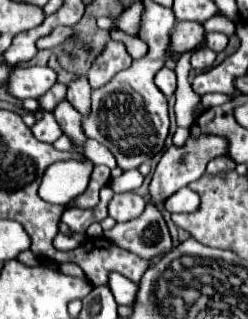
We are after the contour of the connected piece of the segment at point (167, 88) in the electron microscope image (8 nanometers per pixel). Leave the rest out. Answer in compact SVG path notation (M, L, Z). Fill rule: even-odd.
M162 68L162 70L156 74L156 86L162 90L162 94L164 94L166 98L170 98L170 96L174 94L174 90L176 90L176 74L174 74L174 70Z

